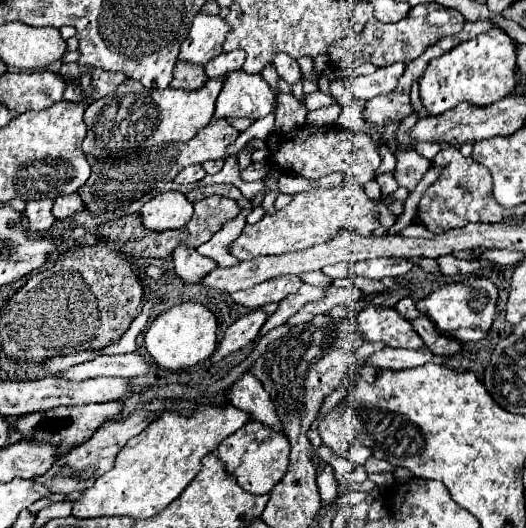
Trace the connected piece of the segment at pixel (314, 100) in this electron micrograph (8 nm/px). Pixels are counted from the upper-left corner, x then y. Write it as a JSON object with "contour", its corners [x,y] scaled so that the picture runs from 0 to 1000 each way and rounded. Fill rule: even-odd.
{"contour":[[[608,170],[587,178],[580,188],[580,201],[586,210],[597,210],[635,195],[639,195],[639,188],[627,176],[614,176]]]}

